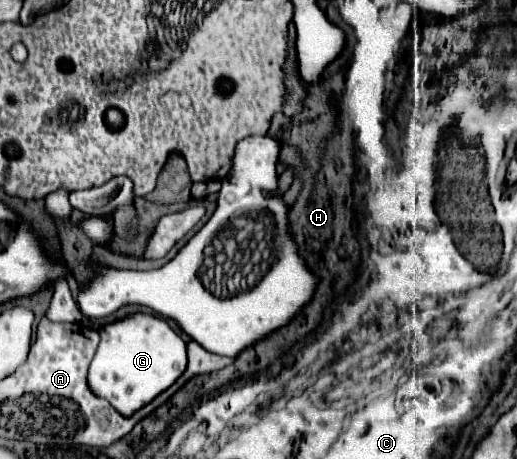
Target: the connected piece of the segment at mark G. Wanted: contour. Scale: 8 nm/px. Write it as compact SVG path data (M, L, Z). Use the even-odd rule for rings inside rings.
M131 313L101 329L101 343L89 367L89 387L121 415L131 415L173 385L185 365L187 345L165 319L149 313Z

